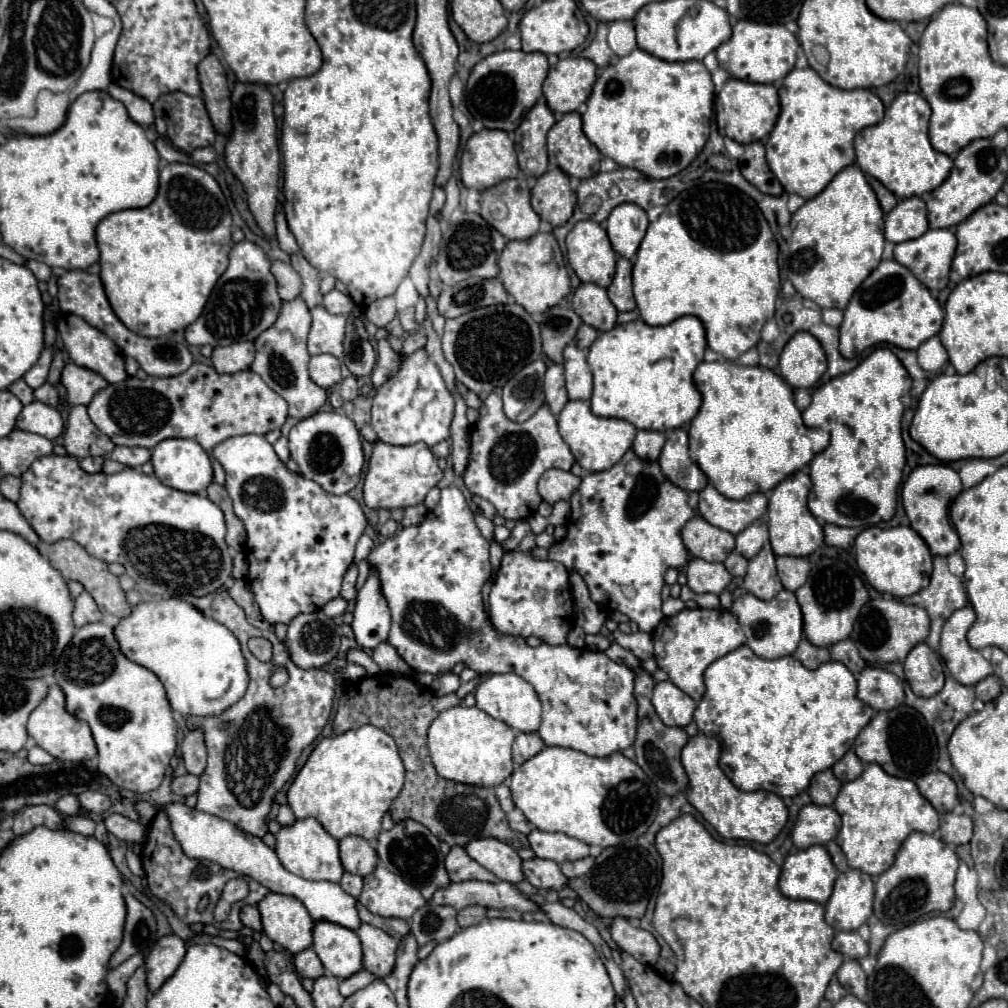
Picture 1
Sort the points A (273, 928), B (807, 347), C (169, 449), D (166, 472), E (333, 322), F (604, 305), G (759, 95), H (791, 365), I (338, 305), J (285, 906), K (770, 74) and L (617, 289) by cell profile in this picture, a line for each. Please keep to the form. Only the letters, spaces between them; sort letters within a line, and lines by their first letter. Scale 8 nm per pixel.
A J
B H
C D
E
F
G
I
K
L

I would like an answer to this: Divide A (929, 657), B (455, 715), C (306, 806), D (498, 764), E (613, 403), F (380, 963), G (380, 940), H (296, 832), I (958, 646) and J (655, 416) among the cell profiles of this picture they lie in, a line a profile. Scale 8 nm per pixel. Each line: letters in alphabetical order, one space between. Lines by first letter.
A
B D
C
E J
F G
H
I

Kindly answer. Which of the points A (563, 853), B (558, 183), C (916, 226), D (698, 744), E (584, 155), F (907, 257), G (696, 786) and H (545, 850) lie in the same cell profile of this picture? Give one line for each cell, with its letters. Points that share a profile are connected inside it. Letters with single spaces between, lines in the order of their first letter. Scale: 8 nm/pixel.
A H
B
C
D G
E
F

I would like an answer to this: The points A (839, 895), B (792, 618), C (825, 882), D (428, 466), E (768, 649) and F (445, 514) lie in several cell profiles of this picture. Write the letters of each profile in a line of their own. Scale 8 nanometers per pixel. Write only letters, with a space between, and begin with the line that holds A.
A
B E
C
D
F

